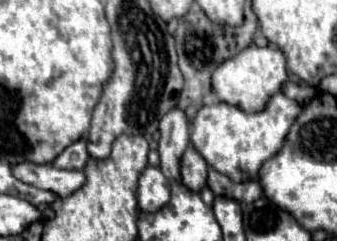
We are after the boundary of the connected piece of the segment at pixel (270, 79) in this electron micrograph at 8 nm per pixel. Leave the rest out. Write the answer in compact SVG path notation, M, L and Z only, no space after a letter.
M249 45L247 49L243 49L243 53L237 53L233 59L227 59L223 65L215 69L213 91L223 103L235 105L245 113L257 113L263 111L267 101L281 91L285 81L287 81L287 61L283 51Z

